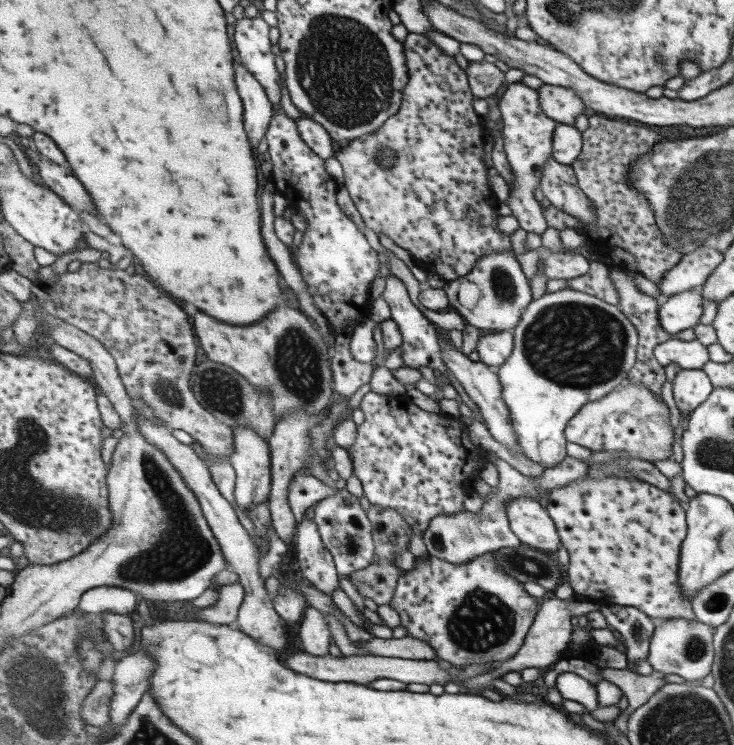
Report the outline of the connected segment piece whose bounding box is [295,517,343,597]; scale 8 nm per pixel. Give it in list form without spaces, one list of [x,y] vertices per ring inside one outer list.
[[[303,517],[298,524],[295,546],[302,576],[333,597],[333,592],[341,588],[343,576],[337,571],[336,560],[325,546],[314,517]]]

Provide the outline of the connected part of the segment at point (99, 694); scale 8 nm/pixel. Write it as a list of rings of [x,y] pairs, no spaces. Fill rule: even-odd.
[[[110,675],[99,679],[94,690],[85,699],[81,715],[87,724],[101,727],[111,723],[111,702],[115,696],[115,683]]]

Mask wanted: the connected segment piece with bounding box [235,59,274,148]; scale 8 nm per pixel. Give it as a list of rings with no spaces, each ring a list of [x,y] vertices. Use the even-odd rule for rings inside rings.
[[[241,59],[235,61],[237,88],[245,104],[245,126],[253,148],[266,138],[273,118],[273,103],[265,87],[245,67]]]

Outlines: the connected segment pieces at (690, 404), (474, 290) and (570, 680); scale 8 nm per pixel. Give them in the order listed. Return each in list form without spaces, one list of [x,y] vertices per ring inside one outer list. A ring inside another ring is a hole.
[[[703,369],[679,370],[673,382],[673,396],[680,416],[691,414],[716,390]]]
[[[511,250],[483,256],[469,275],[446,282],[443,288],[451,306],[466,318],[467,323],[487,333],[513,331],[519,325],[526,308],[534,301],[529,280]]]
[[[575,672],[559,674],[555,686],[562,699],[583,705],[587,712],[595,712],[600,707],[595,685]]]

